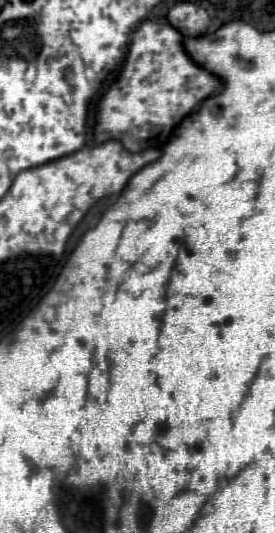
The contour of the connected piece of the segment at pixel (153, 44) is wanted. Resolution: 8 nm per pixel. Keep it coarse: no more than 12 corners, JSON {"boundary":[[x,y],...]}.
{"boundary":[[144,21],[94,143],[162,147],[220,87],[172,25]]}

